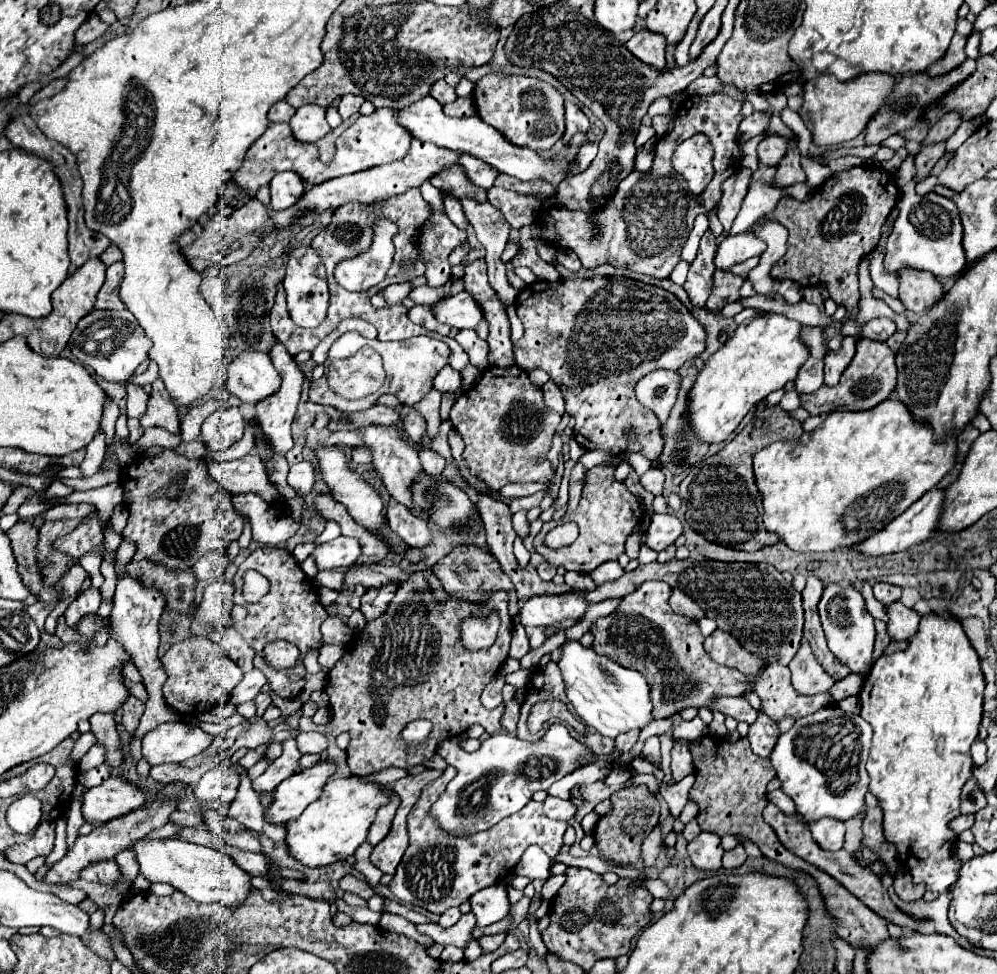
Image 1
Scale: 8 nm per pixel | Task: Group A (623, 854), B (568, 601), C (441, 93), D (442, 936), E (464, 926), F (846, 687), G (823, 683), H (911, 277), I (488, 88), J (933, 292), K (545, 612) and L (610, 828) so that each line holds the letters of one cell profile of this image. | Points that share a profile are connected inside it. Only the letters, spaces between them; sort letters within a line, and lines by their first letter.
A L
B K
C
D E
F
G
H J
I

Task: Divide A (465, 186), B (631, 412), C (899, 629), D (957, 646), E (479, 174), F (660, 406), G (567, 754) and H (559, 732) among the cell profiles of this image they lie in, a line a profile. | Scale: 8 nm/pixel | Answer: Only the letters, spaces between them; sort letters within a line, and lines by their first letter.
A
B
C
D
E
F
G H

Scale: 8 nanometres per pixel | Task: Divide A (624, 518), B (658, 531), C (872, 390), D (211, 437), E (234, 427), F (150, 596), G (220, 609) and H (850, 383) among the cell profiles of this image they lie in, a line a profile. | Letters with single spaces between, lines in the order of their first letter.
A
B
C H
D E
F
G

